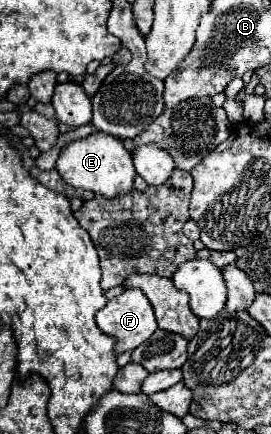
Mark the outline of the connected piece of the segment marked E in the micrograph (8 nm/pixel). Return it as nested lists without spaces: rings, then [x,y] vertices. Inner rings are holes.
[[[98,130],[82,140],[70,142],[60,152],[56,170],[60,172],[60,176],[66,184],[70,184],[74,188],[90,190],[94,194],[102,194],[104,198],[116,198],[116,196],[122,196],[122,194],[128,194],[130,190],[134,190],[136,170],[132,164],[132,154],[126,150],[126,146],[118,138],[114,138],[110,134],[102,134]]]

